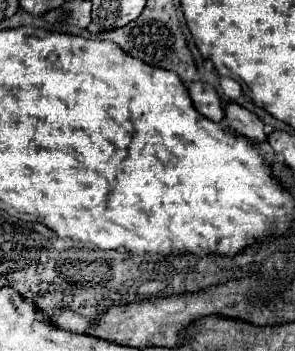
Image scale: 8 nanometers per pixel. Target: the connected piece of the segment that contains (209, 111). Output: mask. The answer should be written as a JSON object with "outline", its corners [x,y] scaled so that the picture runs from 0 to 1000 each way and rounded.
{"outline":[[[658,234],[637,245],[637,262],[644,262],[644,279],[651,279],[664,313],[678,313],[678,325],[692,325],[705,342],[746,348],[759,336],[753,285],[732,268],[725,245],[692,239],[692,234]]]}

